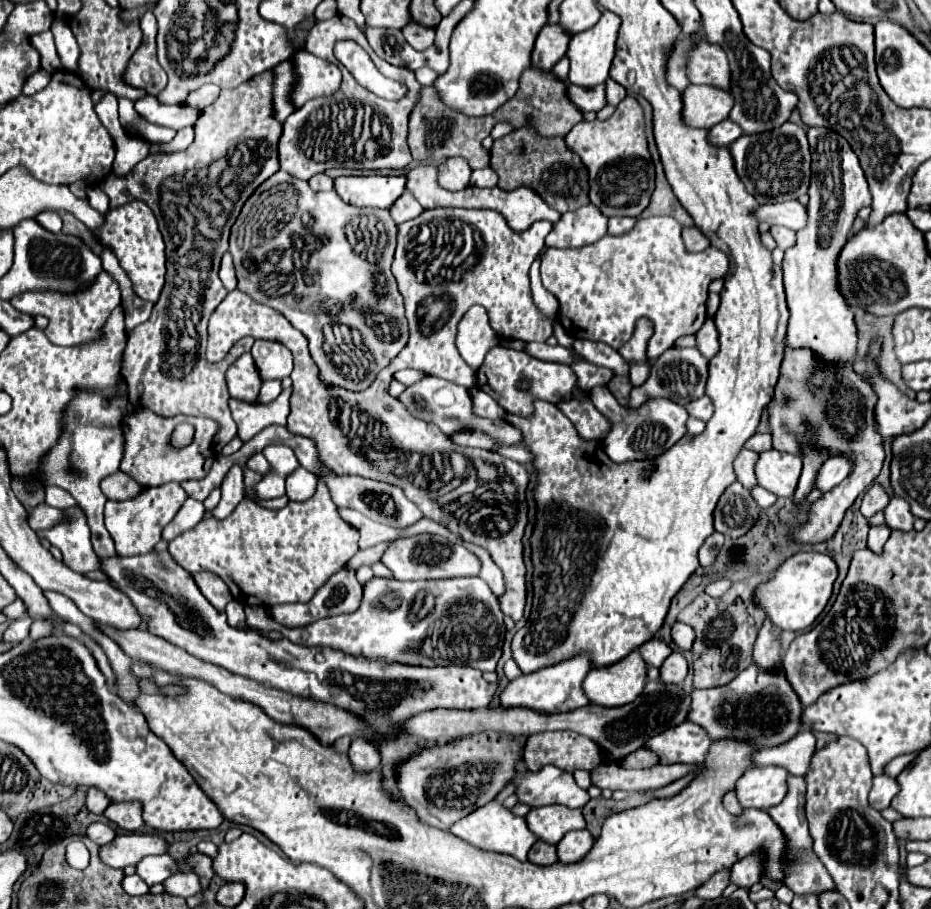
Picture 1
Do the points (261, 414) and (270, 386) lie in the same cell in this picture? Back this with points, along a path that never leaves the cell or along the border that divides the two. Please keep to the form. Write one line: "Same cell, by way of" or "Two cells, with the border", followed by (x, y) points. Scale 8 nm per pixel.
Two cells, with the border (256, 402), (258, 404), (272, 403), (281, 394), (282, 390)

